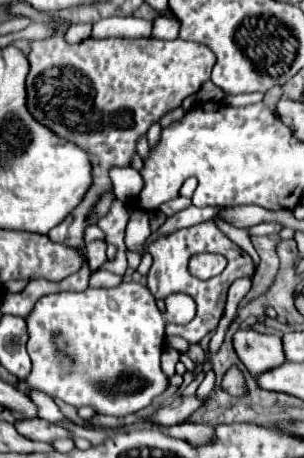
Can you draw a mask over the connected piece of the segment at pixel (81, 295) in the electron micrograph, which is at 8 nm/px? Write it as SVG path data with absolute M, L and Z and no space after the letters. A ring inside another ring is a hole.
M121 282L115 288L87 288L83 292L57 292L41 296L25 316L27 322L27 352L33 362L29 380L21 384L23 390L37 388L49 396L59 396L75 408L91 406L99 414L127 416L147 408L155 396L167 388L167 376L159 366L165 346L167 314L155 304L147 286L135 282Z

